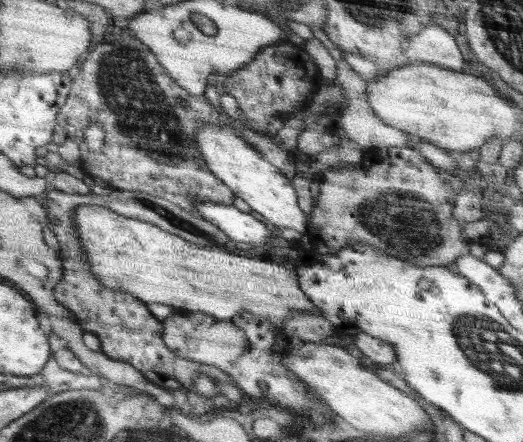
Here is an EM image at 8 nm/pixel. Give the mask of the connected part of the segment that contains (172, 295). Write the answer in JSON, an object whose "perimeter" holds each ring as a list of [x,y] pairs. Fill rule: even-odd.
{"perimeter":[[[80,205],[74,213],[74,224],[84,248],[84,258],[106,288],[124,290],[144,303],[164,303],[176,307],[186,307],[190,311],[200,311],[218,319],[232,319],[238,313],[252,313],[258,319],[268,321],[286,321],[294,313],[310,313],[320,317],[320,311],[314,303],[302,293],[298,287],[298,271],[280,267],[270,261],[240,257],[228,253],[220,247],[202,247],[190,243],[181,236],[166,232],[157,224],[145,222],[136,218],[118,215],[114,211],[99,205]]]}

